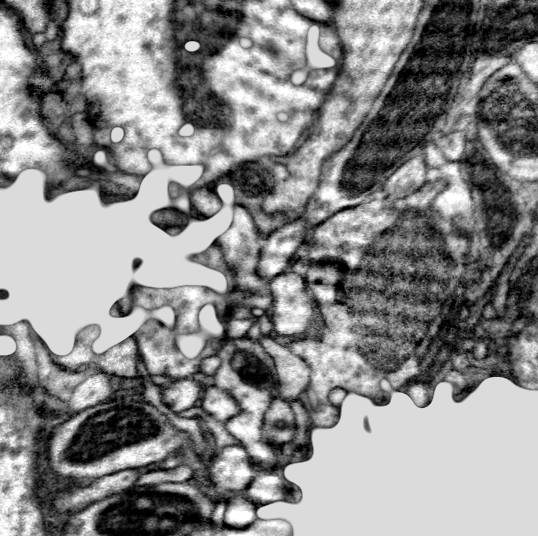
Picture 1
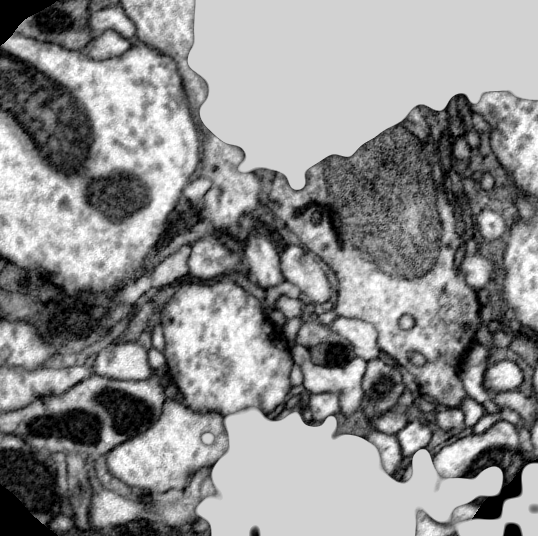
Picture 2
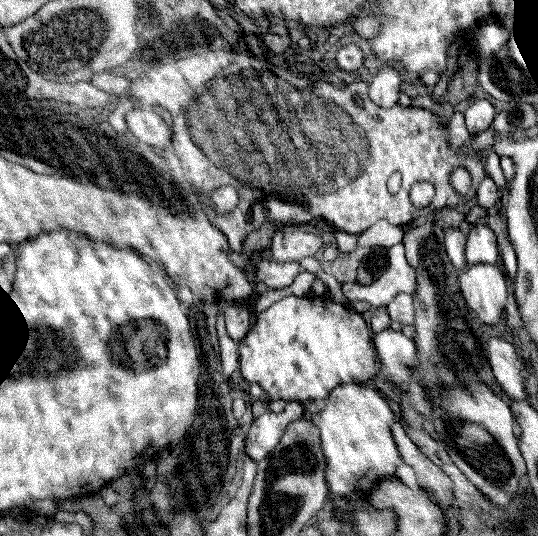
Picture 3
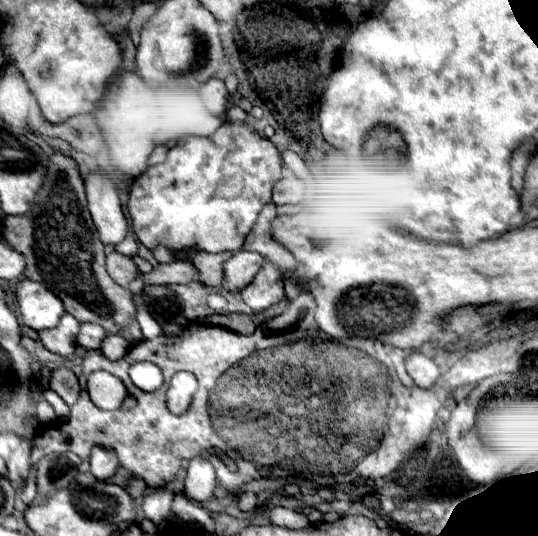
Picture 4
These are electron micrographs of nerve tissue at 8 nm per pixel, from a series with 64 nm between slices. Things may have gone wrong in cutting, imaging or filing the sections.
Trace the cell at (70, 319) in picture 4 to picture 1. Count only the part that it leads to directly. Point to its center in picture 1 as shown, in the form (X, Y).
(265, 488)

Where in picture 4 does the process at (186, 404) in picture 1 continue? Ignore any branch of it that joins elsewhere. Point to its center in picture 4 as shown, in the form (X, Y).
(106, 215)

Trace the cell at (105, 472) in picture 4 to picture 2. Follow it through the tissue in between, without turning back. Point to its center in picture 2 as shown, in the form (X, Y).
(505, 375)

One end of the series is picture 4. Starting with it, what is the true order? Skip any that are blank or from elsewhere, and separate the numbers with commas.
4, 3, 2, 1

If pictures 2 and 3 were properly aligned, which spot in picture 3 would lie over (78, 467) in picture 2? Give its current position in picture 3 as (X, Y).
(321, 522)

